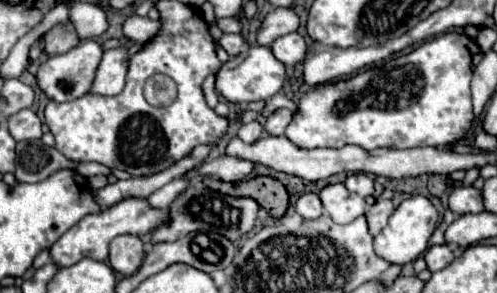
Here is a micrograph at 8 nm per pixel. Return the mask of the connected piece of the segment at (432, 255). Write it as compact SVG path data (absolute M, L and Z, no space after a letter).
M433 245L433 247L429 247L429 249L425 251L427 269L429 269L431 273L447 267L453 259L455 259L455 253L453 253L453 249L449 249L449 245Z

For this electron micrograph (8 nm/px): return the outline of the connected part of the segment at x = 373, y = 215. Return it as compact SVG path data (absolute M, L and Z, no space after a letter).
M377 199L377 203L367 209L365 219L367 219L367 225L369 225L369 233L371 235L377 235L387 225L393 209L395 207L393 207L393 203L389 199Z

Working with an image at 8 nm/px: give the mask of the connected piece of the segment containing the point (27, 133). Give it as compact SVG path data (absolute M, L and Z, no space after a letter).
M21 109L19 113L9 117L9 133L13 133L15 141L31 141L31 139L41 139L43 131L41 131L41 119L37 117L35 111L31 109Z

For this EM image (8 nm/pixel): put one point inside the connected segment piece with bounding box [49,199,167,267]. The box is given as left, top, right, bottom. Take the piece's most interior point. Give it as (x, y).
(91, 236)

